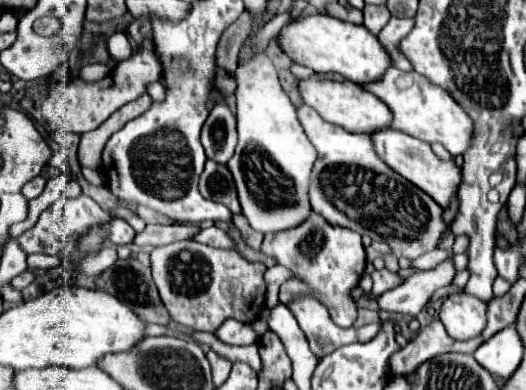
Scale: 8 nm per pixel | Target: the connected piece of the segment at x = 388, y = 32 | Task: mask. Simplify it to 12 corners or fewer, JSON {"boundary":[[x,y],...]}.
{"boundary":[[396,18],[378,34],[392,66],[412,70],[410,62],[398,60],[398,42],[406,36],[406,26],[414,26],[414,18]]}

